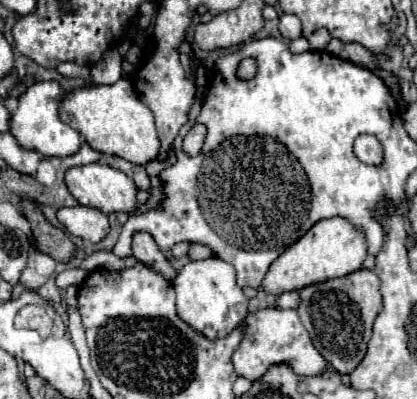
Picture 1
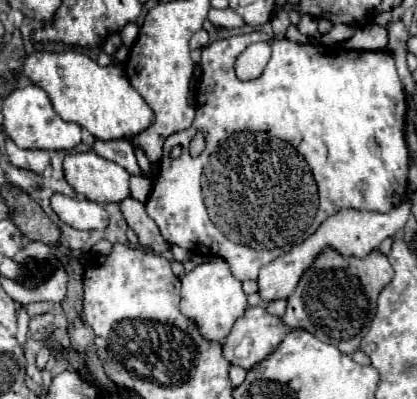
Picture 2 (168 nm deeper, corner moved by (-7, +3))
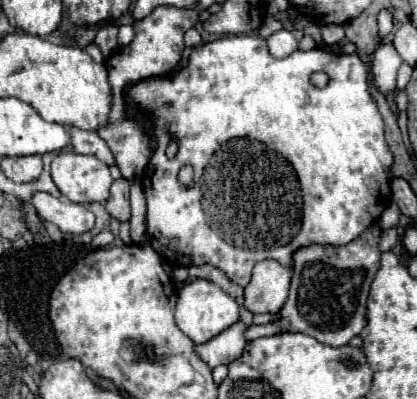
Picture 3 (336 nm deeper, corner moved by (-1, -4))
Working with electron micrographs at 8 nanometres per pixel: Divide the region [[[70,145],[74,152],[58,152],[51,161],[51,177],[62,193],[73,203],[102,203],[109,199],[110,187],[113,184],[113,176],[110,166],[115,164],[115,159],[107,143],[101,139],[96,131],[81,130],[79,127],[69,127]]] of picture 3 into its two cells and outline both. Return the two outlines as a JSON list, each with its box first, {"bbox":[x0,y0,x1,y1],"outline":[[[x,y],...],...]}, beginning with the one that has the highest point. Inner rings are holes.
[{"bbox":[69,127,115,166],"outline":[[[69,127],[70,145],[74,153],[93,155],[106,163],[107,166],[115,164],[115,159],[107,143],[101,139],[96,131],[81,130],[79,127]]]},{"bbox":[51,152,114,204],"outline":[[[58,152],[52,160],[51,177],[64,198],[82,204],[105,204],[109,199],[114,178],[106,163],[74,152]]]}]

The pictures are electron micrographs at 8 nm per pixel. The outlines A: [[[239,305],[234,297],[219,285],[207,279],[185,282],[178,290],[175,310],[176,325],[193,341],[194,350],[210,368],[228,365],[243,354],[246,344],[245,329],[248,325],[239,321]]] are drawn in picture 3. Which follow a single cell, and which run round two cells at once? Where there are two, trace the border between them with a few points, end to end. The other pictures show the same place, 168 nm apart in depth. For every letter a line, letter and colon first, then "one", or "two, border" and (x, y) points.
A: two, border (239, 322), (237, 321), (224, 328), (205, 342), (194, 344)

